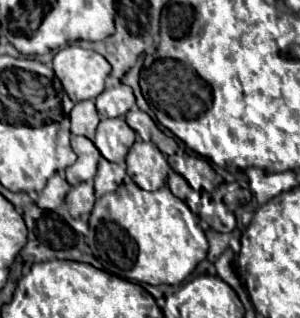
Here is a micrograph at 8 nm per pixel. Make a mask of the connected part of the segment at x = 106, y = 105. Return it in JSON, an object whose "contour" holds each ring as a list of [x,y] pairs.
{"contour":[[[118,85],[118,87],[102,91],[94,103],[96,103],[100,117],[124,117],[126,111],[136,101],[134,101],[134,93],[128,85]]]}

